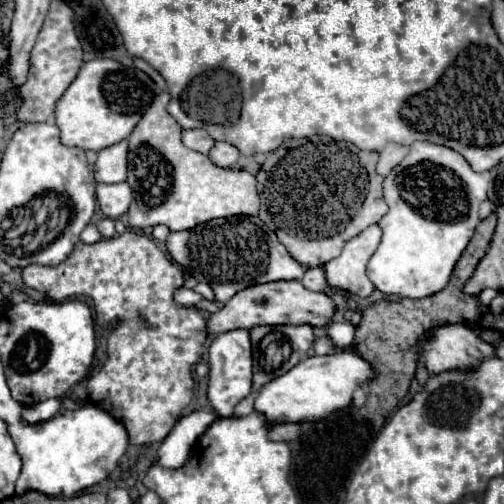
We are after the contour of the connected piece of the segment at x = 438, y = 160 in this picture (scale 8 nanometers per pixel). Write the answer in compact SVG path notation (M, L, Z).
M414 142L404 160L384 178L384 200L388 204L388 214L378 222L382 228L382 242L366 268L374 288L382 294L402 298L426 298L440 292L448 284L454 264L476 230L478 208L480 202L486 200L486 190L490 184L490 172L474 172L462 154L432 142Z

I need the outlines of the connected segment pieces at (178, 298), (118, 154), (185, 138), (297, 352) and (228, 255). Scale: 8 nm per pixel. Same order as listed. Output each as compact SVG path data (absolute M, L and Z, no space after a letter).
M178 288L178 290L174 292L174 302L176 302L176 304L182 304L182 306L194 306L194 304L198 304L200 300L202 300L202 296L196 294L194 290L188 290L188 288Z
M118 142L98 152L94 178L96 182L124 182L126 180L126 166L128 166L128 142Z
M182 130L182 142L196 152L208 154L208 150L214 146L214 140L206 134L206 130Z
M280 324L280 326L254 326L248 330L250 342L252 342L252 358L254 358L254 390L268 384L270 380L286 374L290 368L294 368L302 358L306 358L314 344L314 332L312 326L300 324Z
M232 216L232 218L218 218L204 222L192 230L184 232L170 232L166 238L166 248L170 258L184 268L186 276L196 278L196 282L206 282L214 290L214 298L218 302L228 302L236 292L254 286L254 284L266 284L266 282L278 282L278 280L302 280L304 268L288 254L288 250L278 242L276 234L260 222L256 216Z

